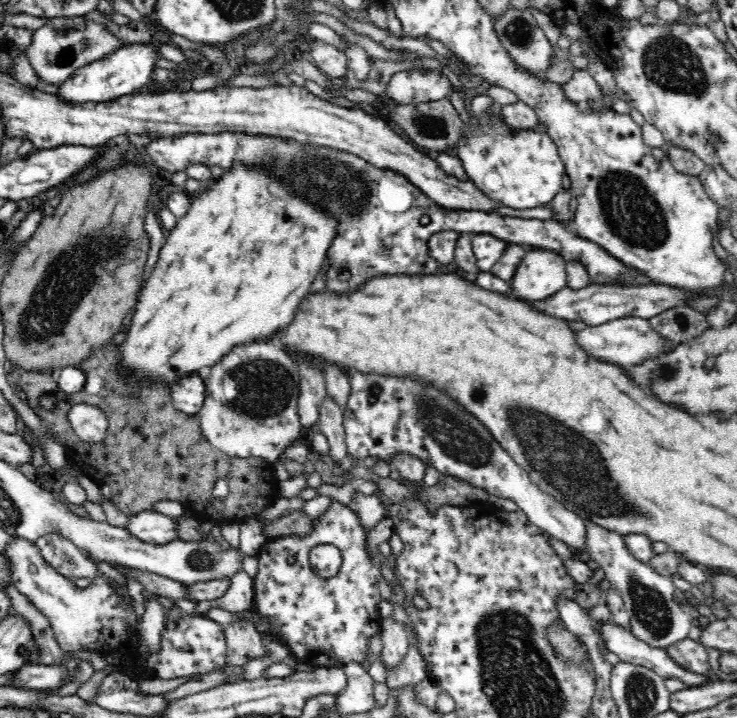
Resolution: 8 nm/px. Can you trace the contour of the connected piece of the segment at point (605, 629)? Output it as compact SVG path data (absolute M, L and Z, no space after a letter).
M613 621L602 624L600 638L608 650L617 654L621 662L632 662L646 666L664 679L680 679L686 686L694 686L706 681L706 678L684 670L674 662L665 649L650 646L635 637L631 631L614 624Z

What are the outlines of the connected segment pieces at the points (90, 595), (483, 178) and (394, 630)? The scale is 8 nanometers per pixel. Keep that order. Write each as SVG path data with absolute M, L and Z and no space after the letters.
M14 538L4 552L10 557L12 565L12 581L14 587L18 589L31 604L39 610L39 613L49 622L51 632L54 635L58 646L67 654L68 652L95 651L102 656L110 655L116 658L116 670L130 674L134 679L146 680L146 678L160 678L170 680L188 676L202 676L207 672L222 668L226 664L226 641L225 632L218 623L212 619L200 615L191 615L181 612L177 617L169 618L164 628L159 634L159 647L155 651L142 650L144 637L138 631L138 626L142 618L138 618L136 608L132 606L132 597L126 596L126 569L116 563L101 562L97 565L98 576L93 579L91 586L86 588L77 587L73 580L64 578L55 572L53 568L44 560L34 542L24 538Z
M481 113L479 122L479 126L470 122L466 124L470 127L468 138L460 140L456 149L451 151L462 159L468 178L488 197L510 208L522 210L549 204L562 190L566 174L554 139L536 129L535 132L520 130L520 134L510 134L501 120L496 116L488 117L486 113Z
M390 617L382 618L379 634L382 640L380 655L384 666L397 667L411 645L404 623Z

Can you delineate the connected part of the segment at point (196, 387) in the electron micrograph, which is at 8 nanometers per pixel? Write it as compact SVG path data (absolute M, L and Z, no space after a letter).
M188 373L188 378L170 387L174 407L194 417L205 401L205 388L204 374Z

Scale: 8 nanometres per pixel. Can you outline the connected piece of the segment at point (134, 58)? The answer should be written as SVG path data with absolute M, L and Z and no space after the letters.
M150 43L130 44L102 60L88 64L58 85L55 97L64 104L86 104L86 102L112 102L120 96L135 94L147 89L151 83L154 61L160 58L157 49Z

